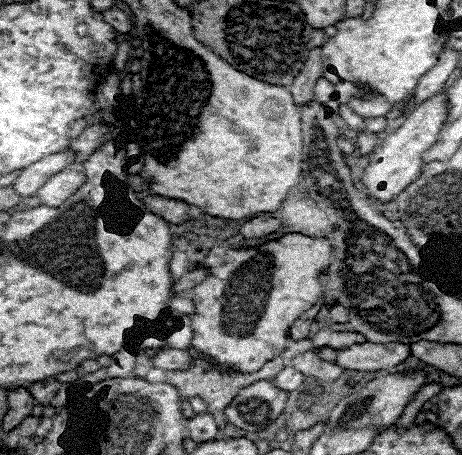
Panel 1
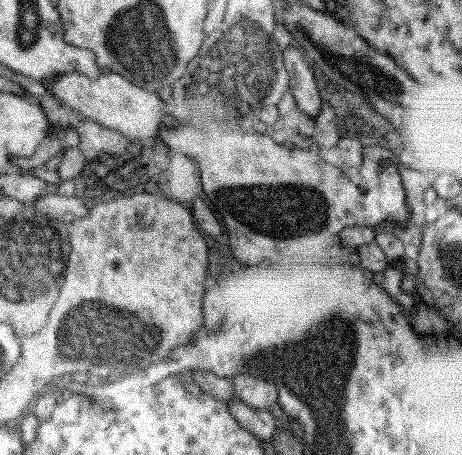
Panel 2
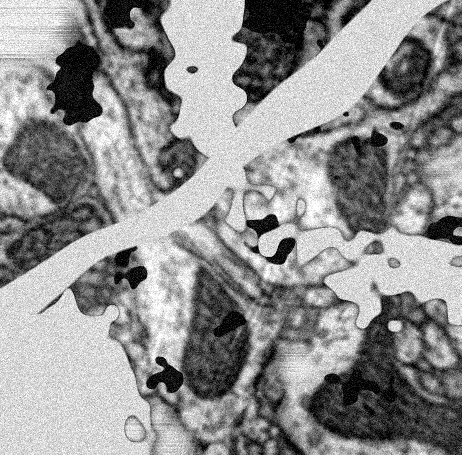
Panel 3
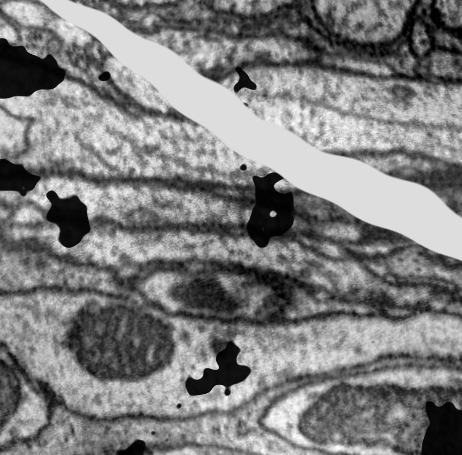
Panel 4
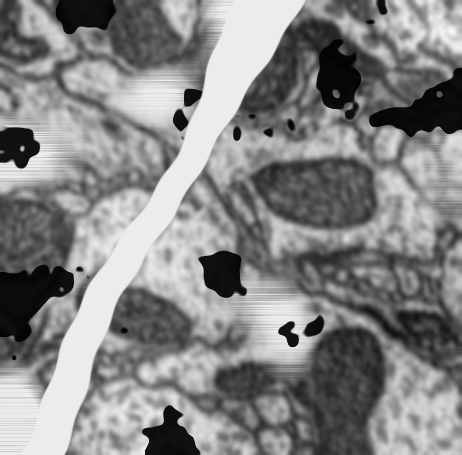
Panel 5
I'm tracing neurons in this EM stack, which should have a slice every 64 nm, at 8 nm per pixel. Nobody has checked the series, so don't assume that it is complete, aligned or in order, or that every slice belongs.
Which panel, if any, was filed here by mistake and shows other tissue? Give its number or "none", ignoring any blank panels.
4

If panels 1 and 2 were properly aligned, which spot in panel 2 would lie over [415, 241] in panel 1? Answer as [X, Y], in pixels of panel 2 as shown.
[179, 62]

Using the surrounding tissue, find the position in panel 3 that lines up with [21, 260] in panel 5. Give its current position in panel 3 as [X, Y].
[274, 49]

